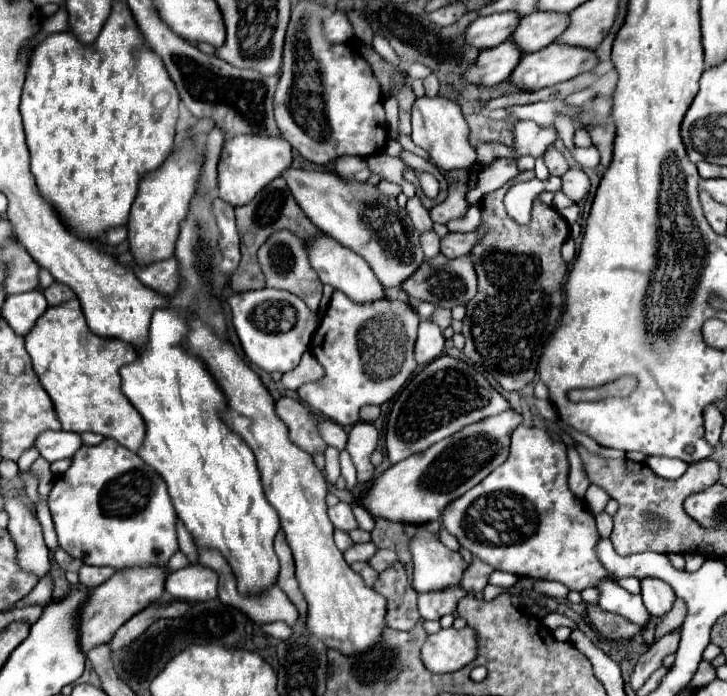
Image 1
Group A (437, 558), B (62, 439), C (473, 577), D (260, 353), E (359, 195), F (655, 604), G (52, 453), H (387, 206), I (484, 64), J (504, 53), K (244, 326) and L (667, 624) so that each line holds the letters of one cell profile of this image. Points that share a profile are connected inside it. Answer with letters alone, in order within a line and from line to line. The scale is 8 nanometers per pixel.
A
B G
C
D K
E H
F
I J
L

